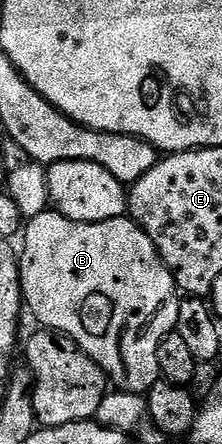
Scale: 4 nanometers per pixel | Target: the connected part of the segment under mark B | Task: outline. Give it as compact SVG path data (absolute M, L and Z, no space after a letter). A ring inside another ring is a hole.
M49 208L26 223L22 242L23 254L21 250L18 255L19 285L26 309L31 309L38 325L72 338L103 369L112 387L141 395L152 390L161 380L159 345L175 330L181 291L143 227L130 216L104 222L78 222Z

